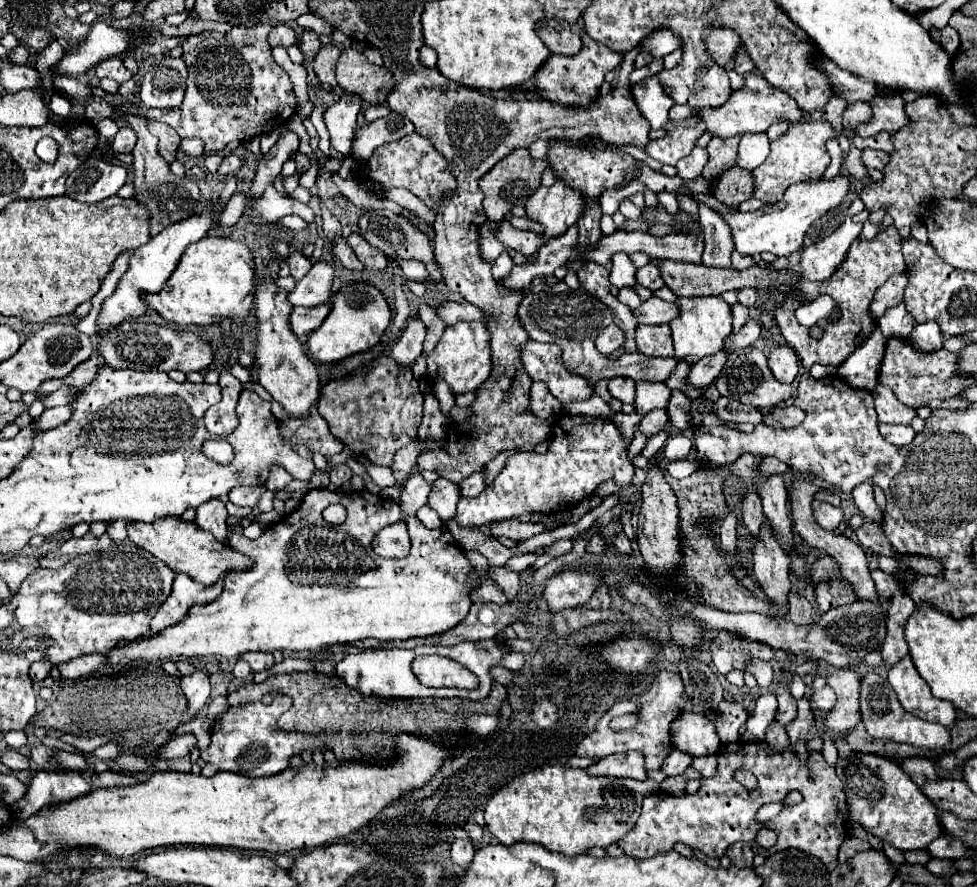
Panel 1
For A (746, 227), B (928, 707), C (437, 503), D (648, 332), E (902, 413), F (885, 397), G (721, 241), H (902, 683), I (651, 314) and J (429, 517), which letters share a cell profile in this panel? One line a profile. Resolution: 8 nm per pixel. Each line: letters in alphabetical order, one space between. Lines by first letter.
A
B H
C
D
E F
G
I
J

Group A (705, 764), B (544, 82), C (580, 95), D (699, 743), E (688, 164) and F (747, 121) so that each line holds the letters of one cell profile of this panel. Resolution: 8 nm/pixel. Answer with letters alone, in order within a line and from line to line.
A
B C
D
E
F

